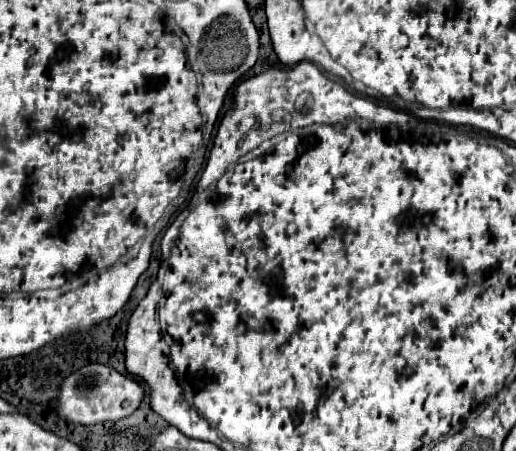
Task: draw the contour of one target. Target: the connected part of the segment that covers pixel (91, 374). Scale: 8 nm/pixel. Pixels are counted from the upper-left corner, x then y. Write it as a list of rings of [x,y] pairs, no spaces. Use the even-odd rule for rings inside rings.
[[[87,364],[63,380],[59,394],[59,414],[75,424],[117,422],[131,416],[139,408],[143,396],[145,388],[133,376],[119,374],[117,370],[103,364]]]

